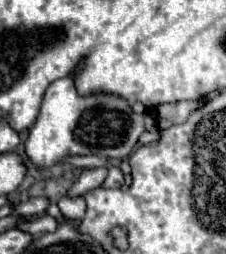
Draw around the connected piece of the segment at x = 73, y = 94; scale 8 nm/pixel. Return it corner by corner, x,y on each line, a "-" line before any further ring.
80,60
68,76
52,82
44,92
40,114
26,140
26,154
40,168
48,168
68,154
96,154
104,158
124,160
136,148
140,134
146,130
144,116
136,114
128,100
120,96
108,96
104,92
90,96
78,94
74,80
82,70
84,60

